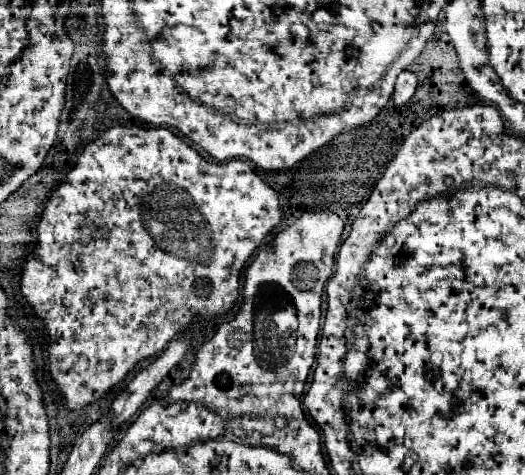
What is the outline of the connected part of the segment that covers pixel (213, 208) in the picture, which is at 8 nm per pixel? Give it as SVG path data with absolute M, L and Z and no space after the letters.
M113 126L101 132L97 140L89 142L79 154L75 166L67 172L63 182L53 190L51 198L47 200L37 226L37 246L27 256L21 268L21 294L27 298L33 314L41 318L47 328L49 376L57 386L57 394L65 398L65 408L81 410L83 406L93 404L95 400L105 396L141 360L161 354L167 348L167 344L175 340L197 316L211 320L227 314L239 300L239 276L243 266L249 262L253 252L263 242L263 238L281 222L281 216L283 210L279 204L279 194L257 176L249 162L245 160L229 160L217 164L209 162L167 128Z

